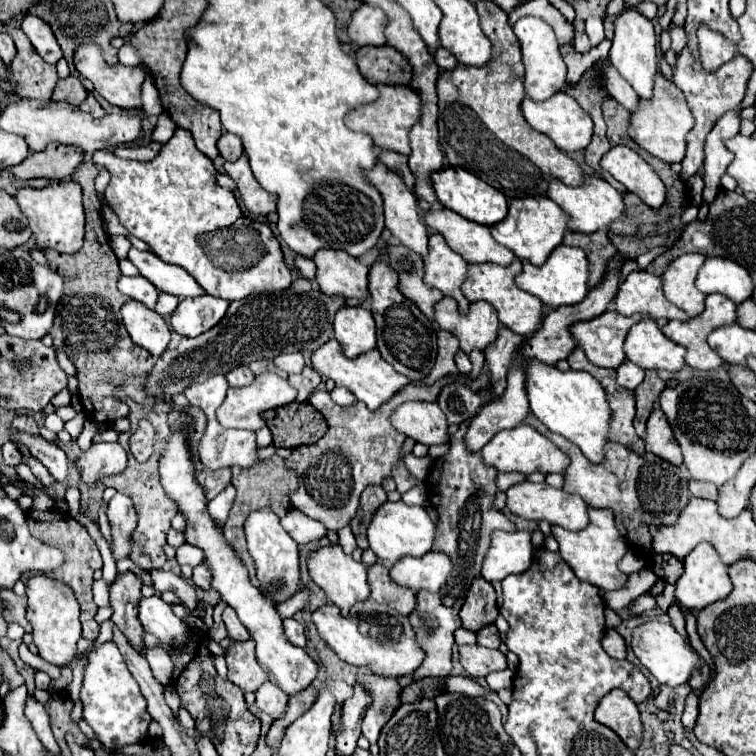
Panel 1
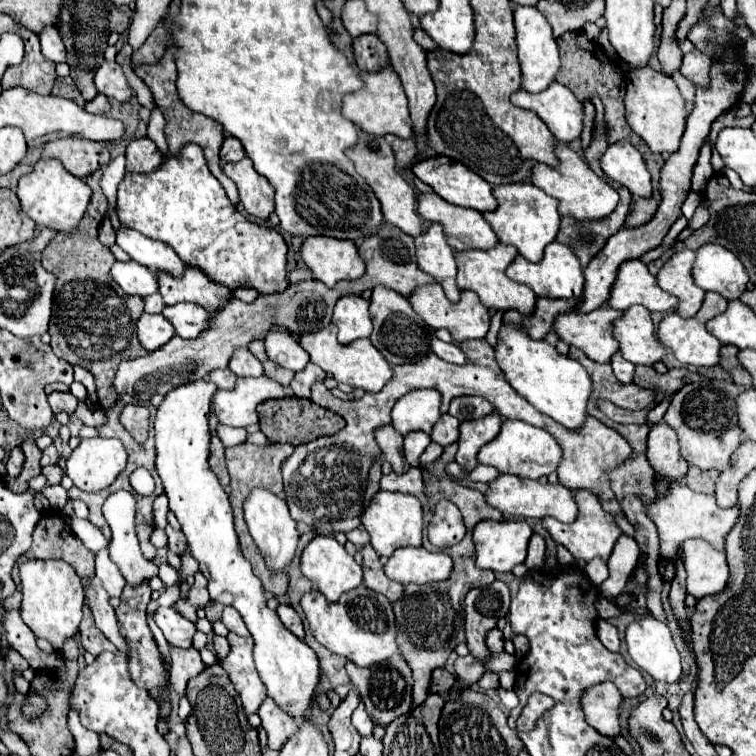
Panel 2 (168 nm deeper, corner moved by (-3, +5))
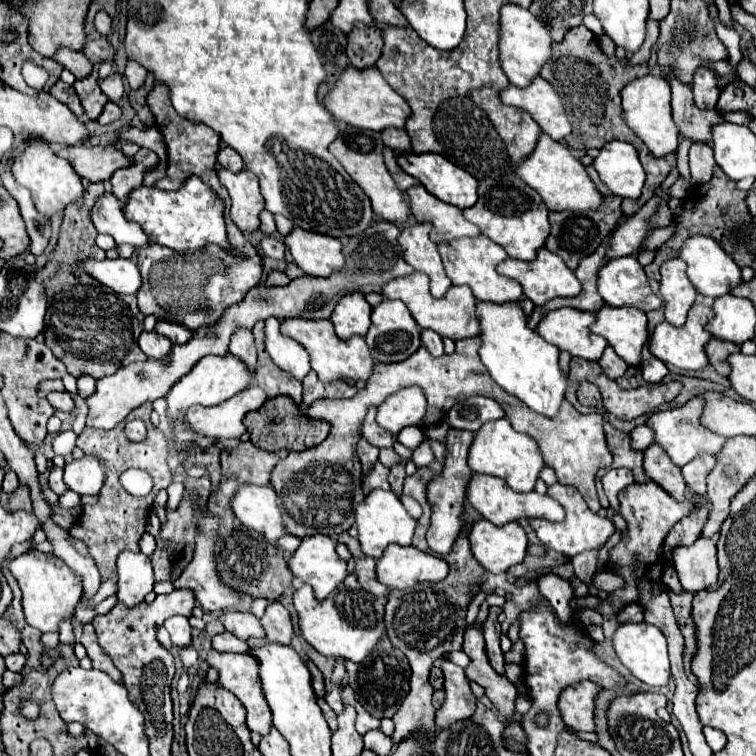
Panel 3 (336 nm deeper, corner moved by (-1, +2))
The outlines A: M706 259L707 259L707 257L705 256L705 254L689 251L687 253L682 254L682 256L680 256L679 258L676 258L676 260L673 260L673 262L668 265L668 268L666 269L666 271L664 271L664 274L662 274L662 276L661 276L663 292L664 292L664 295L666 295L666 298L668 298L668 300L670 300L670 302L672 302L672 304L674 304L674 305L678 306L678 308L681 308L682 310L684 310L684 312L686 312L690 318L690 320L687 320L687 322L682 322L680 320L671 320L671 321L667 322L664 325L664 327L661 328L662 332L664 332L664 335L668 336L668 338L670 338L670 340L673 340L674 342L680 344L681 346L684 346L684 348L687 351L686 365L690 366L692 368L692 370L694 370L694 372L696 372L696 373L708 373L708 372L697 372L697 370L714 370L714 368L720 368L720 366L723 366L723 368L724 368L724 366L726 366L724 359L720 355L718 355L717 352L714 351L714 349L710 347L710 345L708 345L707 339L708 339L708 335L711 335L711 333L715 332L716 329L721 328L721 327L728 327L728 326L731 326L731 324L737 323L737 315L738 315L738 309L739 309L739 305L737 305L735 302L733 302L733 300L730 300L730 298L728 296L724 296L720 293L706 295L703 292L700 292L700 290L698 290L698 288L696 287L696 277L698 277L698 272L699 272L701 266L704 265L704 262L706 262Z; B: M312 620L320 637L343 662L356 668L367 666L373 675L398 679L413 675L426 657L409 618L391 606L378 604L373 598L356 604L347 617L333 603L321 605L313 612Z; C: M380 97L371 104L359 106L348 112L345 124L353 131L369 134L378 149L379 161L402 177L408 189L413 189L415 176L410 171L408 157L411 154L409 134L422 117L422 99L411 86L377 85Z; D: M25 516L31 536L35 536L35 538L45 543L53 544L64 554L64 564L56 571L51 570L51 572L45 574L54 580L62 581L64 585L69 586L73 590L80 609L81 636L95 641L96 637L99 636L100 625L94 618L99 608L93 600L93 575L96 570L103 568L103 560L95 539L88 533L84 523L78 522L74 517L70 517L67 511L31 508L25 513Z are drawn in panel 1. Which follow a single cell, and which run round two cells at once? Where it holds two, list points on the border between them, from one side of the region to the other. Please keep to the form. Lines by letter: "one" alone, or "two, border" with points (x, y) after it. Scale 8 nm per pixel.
A: two, border (707, 295), (704, 300), (704, 309), (690, 319)
B: one
C: two, border (378, 150), (389, 149), (402, 153), (407, 157)
D: one

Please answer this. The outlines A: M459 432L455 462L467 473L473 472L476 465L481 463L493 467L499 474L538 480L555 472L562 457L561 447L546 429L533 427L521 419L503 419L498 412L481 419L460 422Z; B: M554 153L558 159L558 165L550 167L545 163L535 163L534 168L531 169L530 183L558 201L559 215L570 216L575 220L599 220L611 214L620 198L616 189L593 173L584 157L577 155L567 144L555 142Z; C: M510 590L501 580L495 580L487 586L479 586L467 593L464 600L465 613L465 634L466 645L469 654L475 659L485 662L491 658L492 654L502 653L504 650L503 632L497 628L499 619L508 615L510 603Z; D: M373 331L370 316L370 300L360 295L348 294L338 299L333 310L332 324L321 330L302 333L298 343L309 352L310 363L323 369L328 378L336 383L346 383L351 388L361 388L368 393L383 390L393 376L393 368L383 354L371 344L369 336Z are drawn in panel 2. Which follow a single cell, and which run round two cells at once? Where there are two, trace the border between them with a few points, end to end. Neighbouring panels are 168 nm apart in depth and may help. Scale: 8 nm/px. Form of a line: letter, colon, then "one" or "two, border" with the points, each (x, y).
A: two, border (503, 419), (496, 435), (476, 454), (478, 462)
B: one
C: two, border (496, 627), (485, 636), (485, 643), (491, 654)
D: two, border (332, 323), (337, 330), (337, 339), (342, 343), (350, 342), (355, 338), (368, 338)

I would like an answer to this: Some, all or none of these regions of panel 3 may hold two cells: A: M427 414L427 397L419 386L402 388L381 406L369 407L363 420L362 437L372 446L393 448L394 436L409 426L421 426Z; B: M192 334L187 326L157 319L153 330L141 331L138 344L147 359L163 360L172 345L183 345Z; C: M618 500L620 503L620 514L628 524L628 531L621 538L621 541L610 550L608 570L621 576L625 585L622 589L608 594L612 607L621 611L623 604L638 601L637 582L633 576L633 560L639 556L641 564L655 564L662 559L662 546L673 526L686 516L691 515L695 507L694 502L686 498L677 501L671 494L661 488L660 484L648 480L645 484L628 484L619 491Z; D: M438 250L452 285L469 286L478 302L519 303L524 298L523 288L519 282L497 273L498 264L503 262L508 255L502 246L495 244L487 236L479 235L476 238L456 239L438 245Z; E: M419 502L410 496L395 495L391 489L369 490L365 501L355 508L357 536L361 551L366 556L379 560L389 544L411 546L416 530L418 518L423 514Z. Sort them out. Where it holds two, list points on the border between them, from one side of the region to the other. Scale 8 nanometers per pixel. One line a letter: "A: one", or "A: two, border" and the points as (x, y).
A: two, border (377, 407), (375, 421), (394, 435)
B: two, border (154, 328), (163, 335), (172, 344)
C: one
D: one
E: two, border (400, 496), (400, 503), (404, 509), (417, 520)

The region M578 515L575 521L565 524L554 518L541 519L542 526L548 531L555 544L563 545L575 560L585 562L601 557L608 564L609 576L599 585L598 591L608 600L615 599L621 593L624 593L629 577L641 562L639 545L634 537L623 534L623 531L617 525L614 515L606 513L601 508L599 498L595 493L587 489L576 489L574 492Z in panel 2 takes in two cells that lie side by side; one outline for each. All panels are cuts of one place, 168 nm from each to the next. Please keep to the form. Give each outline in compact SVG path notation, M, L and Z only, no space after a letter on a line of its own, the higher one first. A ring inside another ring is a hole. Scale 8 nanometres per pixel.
M576 489L574 492L576 507L578 507L578 515L575 521L565 524L554 518L541 519L542 526L548 531L555 544L563 545L575 560L583 560L585 562L601 557L606 562L611 556L611 552L619 536L623 531L617 525L614 515L606 513L601 508L599 498L595 493L587 489Z
M622 534L612 549L608 564L609 576L599 585L598 591L608 600L615 599L624 593L629 577L641 562L639 545L634 537Z

